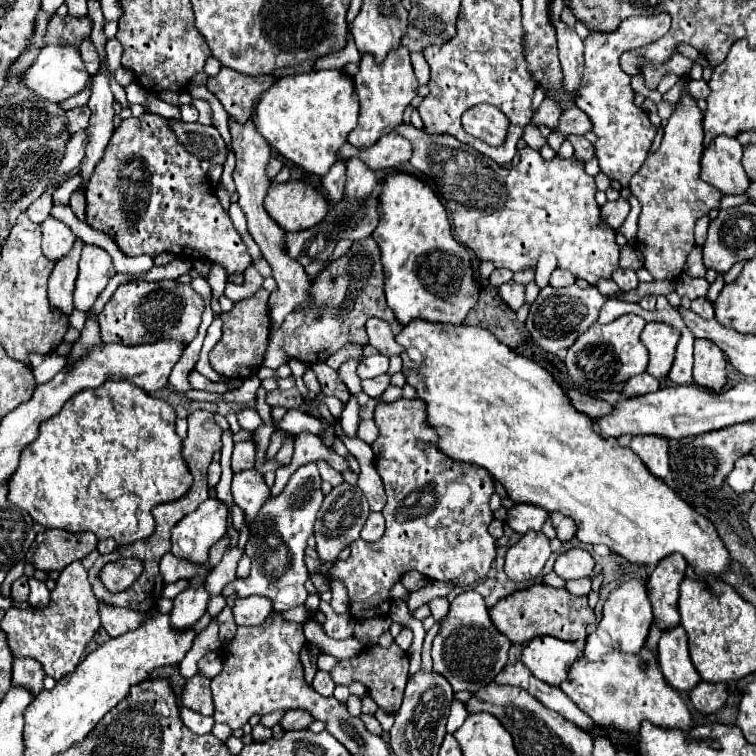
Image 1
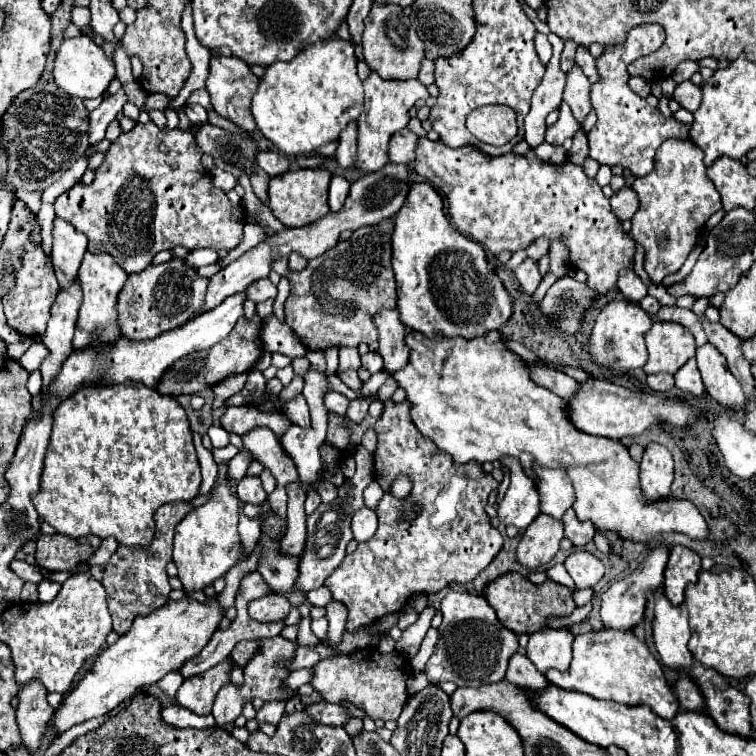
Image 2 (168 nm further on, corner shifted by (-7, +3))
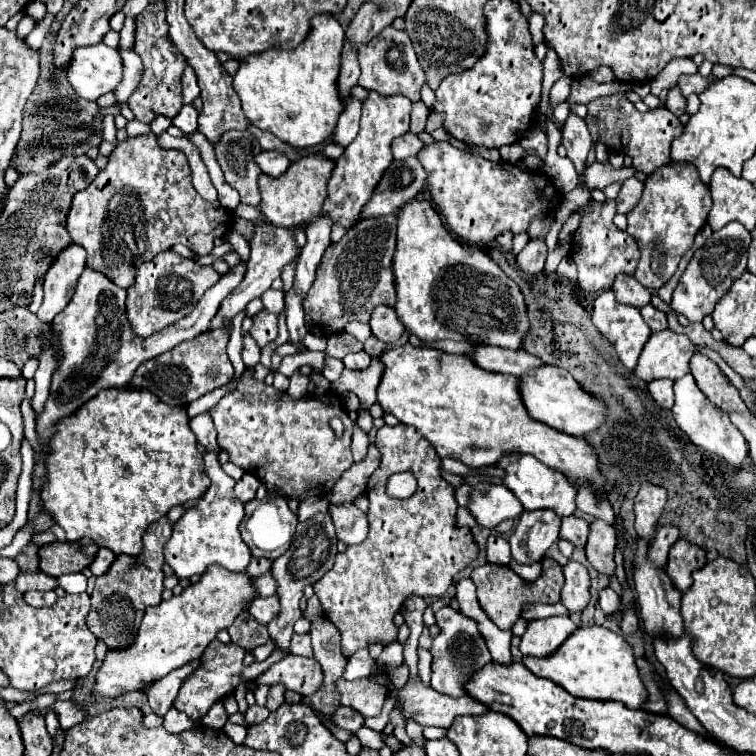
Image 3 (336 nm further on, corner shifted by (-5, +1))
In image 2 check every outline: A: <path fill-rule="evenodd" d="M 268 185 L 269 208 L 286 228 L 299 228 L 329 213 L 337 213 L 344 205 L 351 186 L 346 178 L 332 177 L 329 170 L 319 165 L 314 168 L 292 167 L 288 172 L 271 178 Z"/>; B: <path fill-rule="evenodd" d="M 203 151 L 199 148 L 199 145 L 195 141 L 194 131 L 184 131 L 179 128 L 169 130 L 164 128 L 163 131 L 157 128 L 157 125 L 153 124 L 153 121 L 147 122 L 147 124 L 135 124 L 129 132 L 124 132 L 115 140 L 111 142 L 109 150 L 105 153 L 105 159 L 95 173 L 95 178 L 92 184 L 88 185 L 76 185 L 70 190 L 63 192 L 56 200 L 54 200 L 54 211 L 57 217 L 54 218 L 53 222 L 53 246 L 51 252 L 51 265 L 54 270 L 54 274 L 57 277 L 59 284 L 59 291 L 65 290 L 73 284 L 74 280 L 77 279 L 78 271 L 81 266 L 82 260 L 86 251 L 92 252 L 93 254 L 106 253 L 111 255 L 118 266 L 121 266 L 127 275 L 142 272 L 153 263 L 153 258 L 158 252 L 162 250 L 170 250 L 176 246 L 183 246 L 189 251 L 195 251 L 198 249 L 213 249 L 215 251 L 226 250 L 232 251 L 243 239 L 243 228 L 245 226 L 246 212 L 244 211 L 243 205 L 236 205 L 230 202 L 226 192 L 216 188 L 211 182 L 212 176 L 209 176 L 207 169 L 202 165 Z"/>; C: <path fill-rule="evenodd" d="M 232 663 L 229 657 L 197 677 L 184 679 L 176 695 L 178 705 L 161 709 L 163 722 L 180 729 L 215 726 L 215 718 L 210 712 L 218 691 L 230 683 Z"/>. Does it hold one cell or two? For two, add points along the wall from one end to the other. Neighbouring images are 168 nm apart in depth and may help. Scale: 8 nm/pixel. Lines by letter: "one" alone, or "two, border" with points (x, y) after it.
A: two, border (332, 177), (329, 180), (327, 189), (327, 205), (330, 212)
B: two, border (57, 217), (67, 221), (74, 229), (84, 235), (87, 240), (88, 250)
C: two, border (178, 705), (186, 707), (199, 715), (209, 713)

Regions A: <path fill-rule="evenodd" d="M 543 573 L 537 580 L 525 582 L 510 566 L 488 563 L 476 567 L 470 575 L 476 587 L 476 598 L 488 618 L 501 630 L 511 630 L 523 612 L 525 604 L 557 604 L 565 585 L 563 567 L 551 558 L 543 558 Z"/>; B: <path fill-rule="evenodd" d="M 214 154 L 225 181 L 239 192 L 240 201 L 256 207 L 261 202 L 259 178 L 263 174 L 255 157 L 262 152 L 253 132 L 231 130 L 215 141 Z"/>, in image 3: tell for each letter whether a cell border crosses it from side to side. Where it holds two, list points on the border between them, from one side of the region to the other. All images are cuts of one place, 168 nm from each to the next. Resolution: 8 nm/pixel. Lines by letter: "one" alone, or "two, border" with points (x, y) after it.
A: one
B: one

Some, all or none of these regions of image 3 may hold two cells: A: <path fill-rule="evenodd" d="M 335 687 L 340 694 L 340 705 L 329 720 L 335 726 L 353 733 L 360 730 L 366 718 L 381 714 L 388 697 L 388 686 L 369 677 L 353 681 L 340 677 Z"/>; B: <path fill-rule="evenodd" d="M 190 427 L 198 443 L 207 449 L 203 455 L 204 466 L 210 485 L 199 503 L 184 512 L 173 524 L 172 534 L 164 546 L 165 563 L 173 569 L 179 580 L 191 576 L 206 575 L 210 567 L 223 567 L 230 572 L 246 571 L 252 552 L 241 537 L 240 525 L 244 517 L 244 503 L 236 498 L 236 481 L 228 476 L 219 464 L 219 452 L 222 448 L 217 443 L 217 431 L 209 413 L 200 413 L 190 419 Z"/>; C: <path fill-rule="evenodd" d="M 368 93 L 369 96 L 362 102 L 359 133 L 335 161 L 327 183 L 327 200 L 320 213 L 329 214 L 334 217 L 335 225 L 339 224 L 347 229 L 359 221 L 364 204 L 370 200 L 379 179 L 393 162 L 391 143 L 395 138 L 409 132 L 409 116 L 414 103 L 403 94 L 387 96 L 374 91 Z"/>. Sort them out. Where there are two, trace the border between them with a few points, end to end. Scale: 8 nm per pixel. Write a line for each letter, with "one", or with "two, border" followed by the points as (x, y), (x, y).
A: two, border (340, 705), (347, 705), (356, 709), (365, 718)
B: one
C: one

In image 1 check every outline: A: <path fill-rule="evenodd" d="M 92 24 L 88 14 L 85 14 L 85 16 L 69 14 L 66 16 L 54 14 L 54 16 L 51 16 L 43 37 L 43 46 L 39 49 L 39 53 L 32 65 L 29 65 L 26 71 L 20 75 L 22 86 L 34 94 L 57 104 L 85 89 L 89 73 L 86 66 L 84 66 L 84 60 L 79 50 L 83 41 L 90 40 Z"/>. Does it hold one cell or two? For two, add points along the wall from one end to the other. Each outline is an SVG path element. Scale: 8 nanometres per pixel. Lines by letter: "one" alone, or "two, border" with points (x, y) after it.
A: two, border (43, 46), (45, 44), (68, 45), (79, 49)

